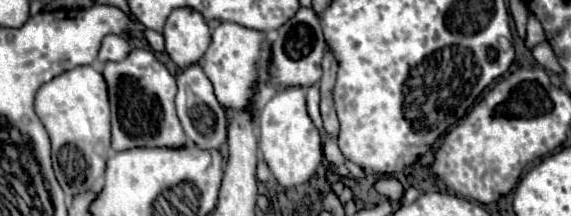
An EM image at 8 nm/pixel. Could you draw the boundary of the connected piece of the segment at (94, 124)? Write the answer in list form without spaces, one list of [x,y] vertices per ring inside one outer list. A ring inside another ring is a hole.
[[[83,65],[57,75],[37,91],[35,113],[51,137],[53,169],[65,195],[89,191],[93,181],[103,175],[111,147],[107,85],[101,73],[91,65]]]

